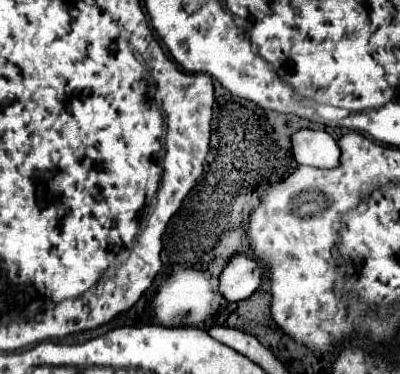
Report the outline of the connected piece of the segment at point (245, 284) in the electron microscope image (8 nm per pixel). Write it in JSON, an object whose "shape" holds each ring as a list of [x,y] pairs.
{"shape":[[[234,256],[228,266],[220,274],[220,288],[218,292],[228,302],[240,302],[246,300],[262,280],[262,270],[258,262],[250,256]]]}

